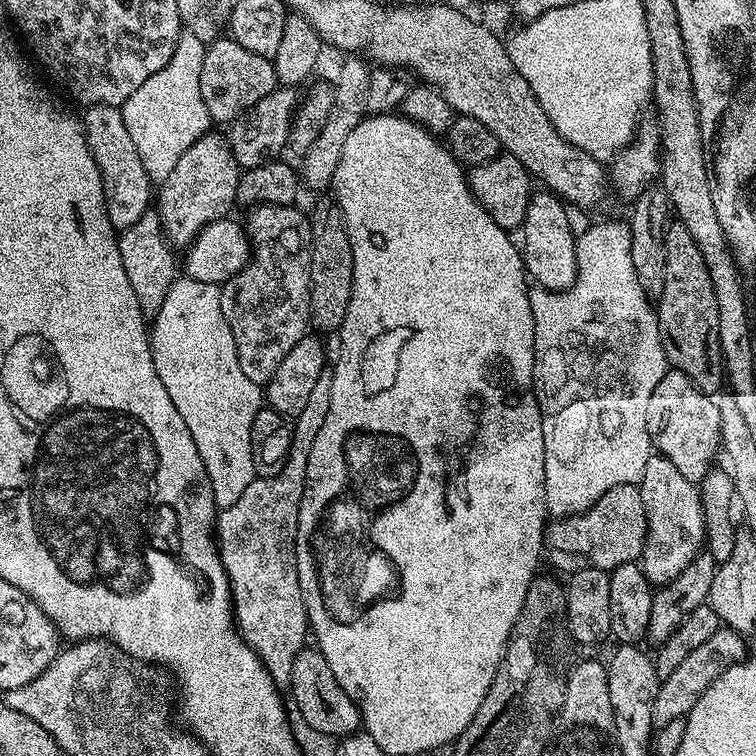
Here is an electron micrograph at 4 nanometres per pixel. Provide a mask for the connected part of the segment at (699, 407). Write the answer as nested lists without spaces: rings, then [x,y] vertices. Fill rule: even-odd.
[[[669,367],[668,373],[654,386],[650,406],[646,406],[646,426],[650,430],[652,447],[667,458],[690,483],[699,485],[707,472],[713,471],[720,451],[720,415],[715,399],[698,390],[686,374]]]

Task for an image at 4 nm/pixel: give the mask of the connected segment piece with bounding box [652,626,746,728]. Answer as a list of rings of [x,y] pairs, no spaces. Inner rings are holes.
[[[720,627],[707,642],[697,646],[688,657],[680,663],[670,674],[670,678],[661,680],[658,698],[654,698],[653,725],[656,728],[666,726],[666,722],[674,722],[674,718],[687,718],[690,710],[698,702],[698,698],[705,692],[720,675],[739,660],[744,659],[746,647],[745,637],[730,627]]]

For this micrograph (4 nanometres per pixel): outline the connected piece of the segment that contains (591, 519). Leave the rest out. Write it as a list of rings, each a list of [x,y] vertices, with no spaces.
[[[627,484],[606,490],[606,494],[584,512],[553,519],[543,533],[542,544],[547,551],[549,548],[564,556],[581,556],[585,565],[611,570],[639,561],[647,533],[646,506],[642,506],[640,489],[637,485]]]

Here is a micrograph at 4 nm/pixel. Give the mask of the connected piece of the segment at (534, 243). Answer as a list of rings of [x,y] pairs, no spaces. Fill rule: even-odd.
[[[536,190],[528,197],[526,218],[522,225],[522,233],[524,232],[522,255],[525,273],[531,279],[533,276],[539,287],[548,288],[551,292],[564,291],[576,277],[577,233],[572,232],[572,220],[568,217],[567,210],[569,211],[565,201],[561,200],[556,193]]]

